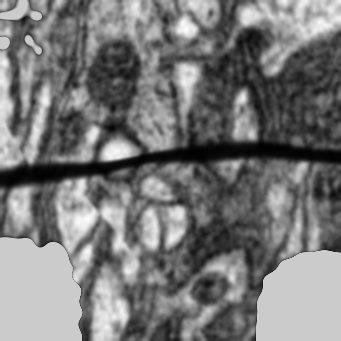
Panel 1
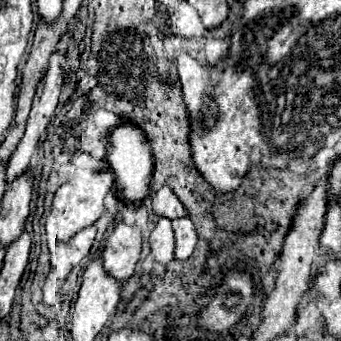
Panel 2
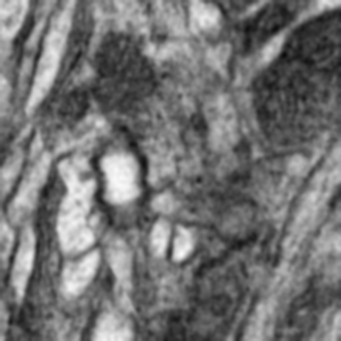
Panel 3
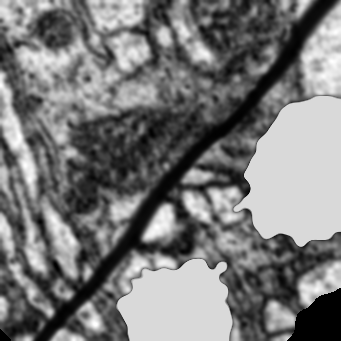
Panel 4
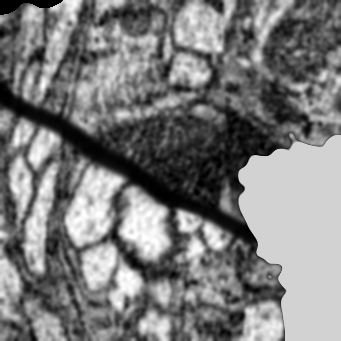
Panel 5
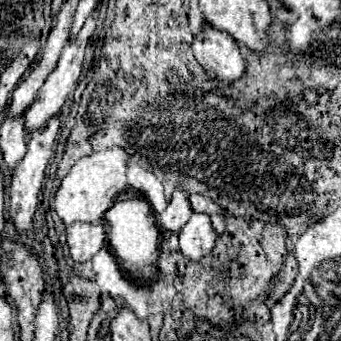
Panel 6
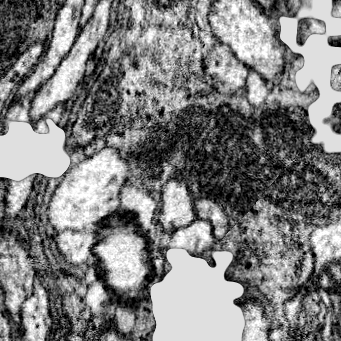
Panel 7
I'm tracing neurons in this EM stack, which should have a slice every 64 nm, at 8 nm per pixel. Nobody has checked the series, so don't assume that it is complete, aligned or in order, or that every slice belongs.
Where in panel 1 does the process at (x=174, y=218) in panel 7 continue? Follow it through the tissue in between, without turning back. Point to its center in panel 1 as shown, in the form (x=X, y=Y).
(x=148, y=229)

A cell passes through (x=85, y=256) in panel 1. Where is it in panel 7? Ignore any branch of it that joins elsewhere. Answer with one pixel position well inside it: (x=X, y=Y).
(x=77, y=248)

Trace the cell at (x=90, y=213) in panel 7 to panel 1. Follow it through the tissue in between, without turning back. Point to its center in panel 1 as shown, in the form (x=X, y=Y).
(x=78, y=201)

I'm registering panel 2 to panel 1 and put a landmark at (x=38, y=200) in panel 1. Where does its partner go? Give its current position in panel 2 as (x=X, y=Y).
(x=28, y=220)

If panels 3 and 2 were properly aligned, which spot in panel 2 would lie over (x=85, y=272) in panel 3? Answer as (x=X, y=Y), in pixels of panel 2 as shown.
(x=80, y=246)

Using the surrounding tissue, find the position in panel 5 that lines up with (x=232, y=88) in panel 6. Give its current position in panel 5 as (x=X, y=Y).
(x=212, y=99)

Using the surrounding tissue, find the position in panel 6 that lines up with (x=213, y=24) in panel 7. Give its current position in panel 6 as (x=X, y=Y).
(x=208, y=12)

